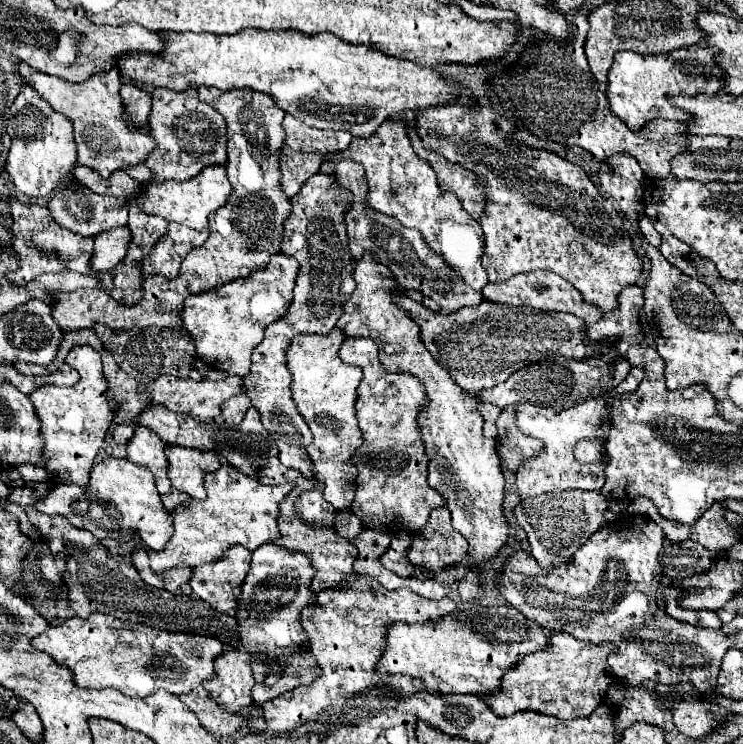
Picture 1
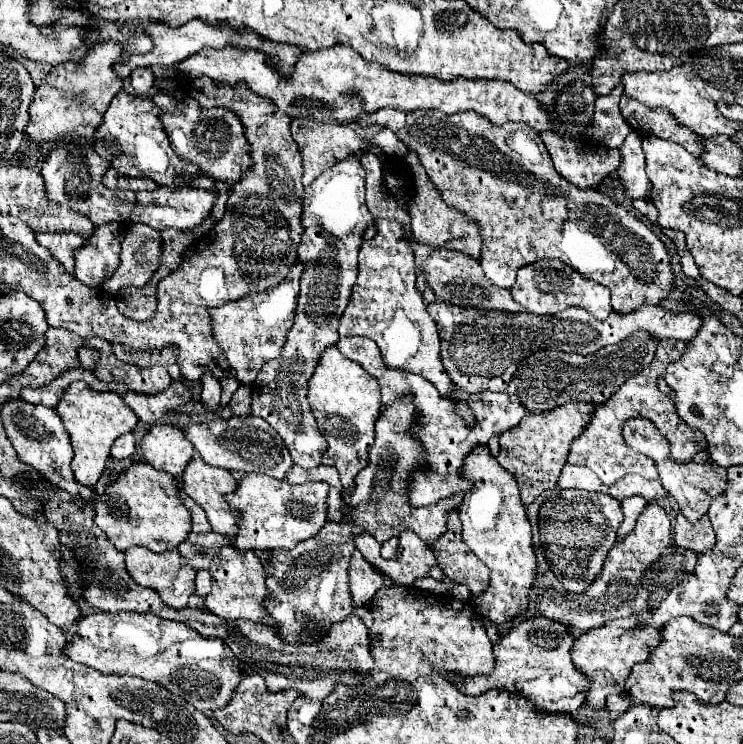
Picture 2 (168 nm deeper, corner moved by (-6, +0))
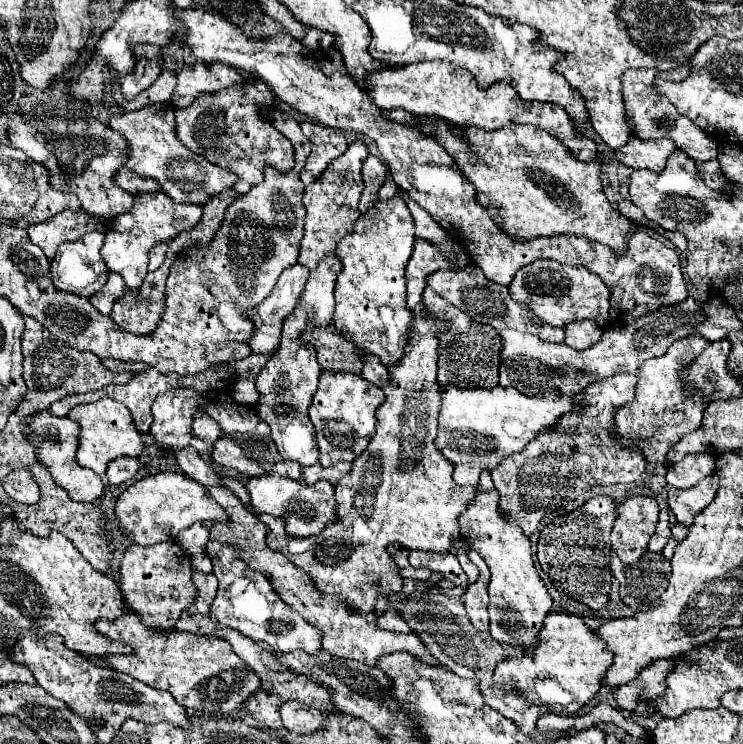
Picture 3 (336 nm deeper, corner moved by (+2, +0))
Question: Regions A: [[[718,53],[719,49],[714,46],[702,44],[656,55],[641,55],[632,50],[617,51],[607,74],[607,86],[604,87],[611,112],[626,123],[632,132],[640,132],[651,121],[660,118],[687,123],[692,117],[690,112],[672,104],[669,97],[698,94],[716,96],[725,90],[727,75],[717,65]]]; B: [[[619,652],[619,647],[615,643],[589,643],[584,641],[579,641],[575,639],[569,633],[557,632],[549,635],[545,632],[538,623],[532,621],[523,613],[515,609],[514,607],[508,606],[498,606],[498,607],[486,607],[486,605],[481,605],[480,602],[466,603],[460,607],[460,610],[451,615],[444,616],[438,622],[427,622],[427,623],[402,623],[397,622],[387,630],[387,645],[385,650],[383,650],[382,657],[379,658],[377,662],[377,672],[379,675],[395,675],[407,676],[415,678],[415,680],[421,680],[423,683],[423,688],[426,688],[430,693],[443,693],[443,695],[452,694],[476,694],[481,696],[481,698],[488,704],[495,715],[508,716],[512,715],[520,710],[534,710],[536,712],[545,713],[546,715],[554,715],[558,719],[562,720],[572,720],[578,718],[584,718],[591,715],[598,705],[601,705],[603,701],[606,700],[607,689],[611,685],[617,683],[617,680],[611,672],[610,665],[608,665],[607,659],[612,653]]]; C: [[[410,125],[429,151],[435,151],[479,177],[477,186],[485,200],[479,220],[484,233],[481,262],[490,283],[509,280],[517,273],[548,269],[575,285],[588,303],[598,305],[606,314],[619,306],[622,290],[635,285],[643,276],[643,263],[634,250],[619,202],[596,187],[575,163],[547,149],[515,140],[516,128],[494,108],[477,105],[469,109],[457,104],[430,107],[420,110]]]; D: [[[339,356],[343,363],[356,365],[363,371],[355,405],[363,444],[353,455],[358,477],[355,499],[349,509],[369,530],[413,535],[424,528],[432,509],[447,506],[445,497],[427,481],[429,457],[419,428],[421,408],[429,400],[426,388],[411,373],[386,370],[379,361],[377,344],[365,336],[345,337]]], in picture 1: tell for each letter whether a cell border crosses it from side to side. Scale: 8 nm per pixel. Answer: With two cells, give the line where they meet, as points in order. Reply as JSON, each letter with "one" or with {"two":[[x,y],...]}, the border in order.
{"A":"one","B":{"two":[[550,635],[550,644],[547,648],[526,653],[502,675],[498,691],[481,696]]},"C":"one","D":"one"}

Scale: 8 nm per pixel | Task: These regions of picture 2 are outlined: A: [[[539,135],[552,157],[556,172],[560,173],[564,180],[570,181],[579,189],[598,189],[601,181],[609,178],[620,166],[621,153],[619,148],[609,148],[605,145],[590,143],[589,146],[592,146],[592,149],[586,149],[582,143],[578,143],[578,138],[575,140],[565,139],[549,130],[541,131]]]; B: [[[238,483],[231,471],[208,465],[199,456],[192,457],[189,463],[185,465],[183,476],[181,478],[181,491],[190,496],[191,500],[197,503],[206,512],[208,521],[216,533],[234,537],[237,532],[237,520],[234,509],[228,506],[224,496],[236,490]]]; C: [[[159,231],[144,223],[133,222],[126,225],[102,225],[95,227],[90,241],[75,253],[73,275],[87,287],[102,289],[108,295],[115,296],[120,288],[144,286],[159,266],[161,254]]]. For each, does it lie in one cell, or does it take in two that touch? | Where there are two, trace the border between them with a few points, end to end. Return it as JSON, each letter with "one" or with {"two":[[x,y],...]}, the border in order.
{"A":"one","B":"one","C":{"two":[[127,227],[120,244],[120,262],[113,275],[108,276],[101,287]]}}

